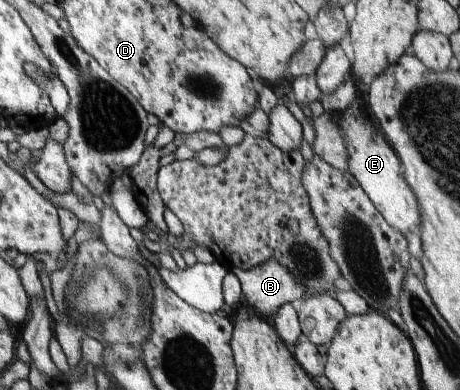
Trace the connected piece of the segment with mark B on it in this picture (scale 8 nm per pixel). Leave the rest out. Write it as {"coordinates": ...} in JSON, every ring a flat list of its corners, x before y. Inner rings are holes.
{"coordinates":[[275,259,250,270,235,267,231,272,241,281,243,305,268,320,279,311,279,307,304,295,303,283,299,283,287,267,275,263]]}

